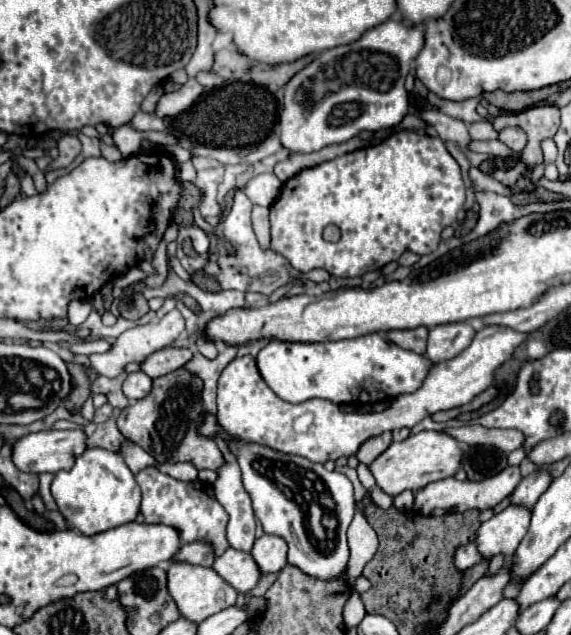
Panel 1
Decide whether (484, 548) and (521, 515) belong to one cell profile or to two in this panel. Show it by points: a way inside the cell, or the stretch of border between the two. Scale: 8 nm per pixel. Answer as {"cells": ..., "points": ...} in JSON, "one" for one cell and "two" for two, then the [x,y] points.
{"cells":"one","points":[[499,533]]}

